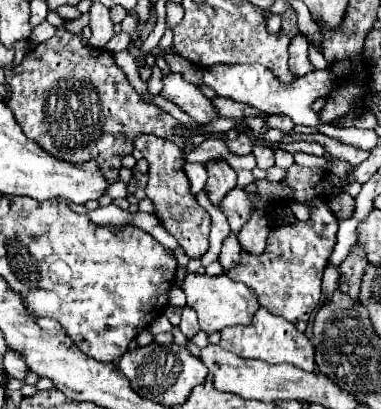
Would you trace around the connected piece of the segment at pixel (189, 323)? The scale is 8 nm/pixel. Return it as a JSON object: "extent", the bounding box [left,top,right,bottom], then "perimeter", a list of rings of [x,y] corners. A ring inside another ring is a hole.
{"extent":[180,305,200,339],"perimeter":[[[185,305],[180,321],[180,330],[188,339],[191,339],[200,331],[197,314],[194,310]]]}

